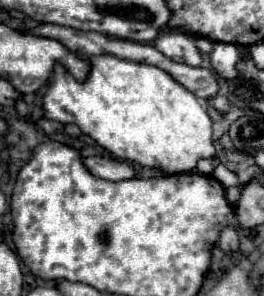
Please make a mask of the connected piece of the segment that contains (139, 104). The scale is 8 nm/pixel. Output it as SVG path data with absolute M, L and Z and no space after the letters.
M112 54L86 56L90 72L84 82L78 82L64 66L56 64L48 90L42 98L42 116L62 124L76 124L84 134L92 136L102 148L112 152L118 160L138 162L144 168L160 168L170 174L190 172L200 158L214 158L216 150L212 139L212 120L202 104L190 90L178 84L168 72L146 62L122 60Z

